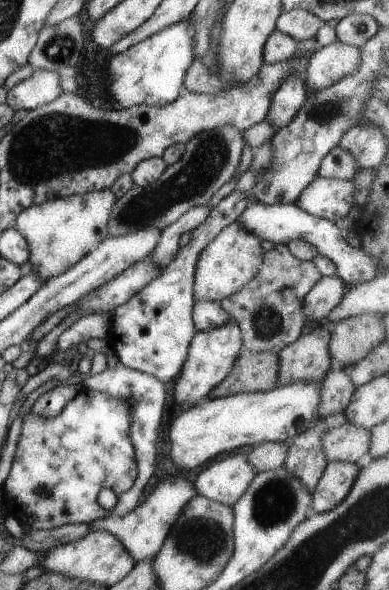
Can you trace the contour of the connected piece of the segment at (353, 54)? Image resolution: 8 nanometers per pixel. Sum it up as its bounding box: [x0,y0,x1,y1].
[304,40,362,91]

